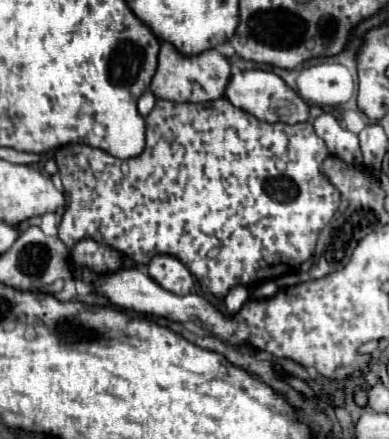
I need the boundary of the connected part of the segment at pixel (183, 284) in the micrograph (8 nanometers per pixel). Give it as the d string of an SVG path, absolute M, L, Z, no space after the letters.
M156 255L148 263L148 275L166 291L172 291L176 295L190 293L194 285L192 273L186 269L182 261L178 261L172 255Z

